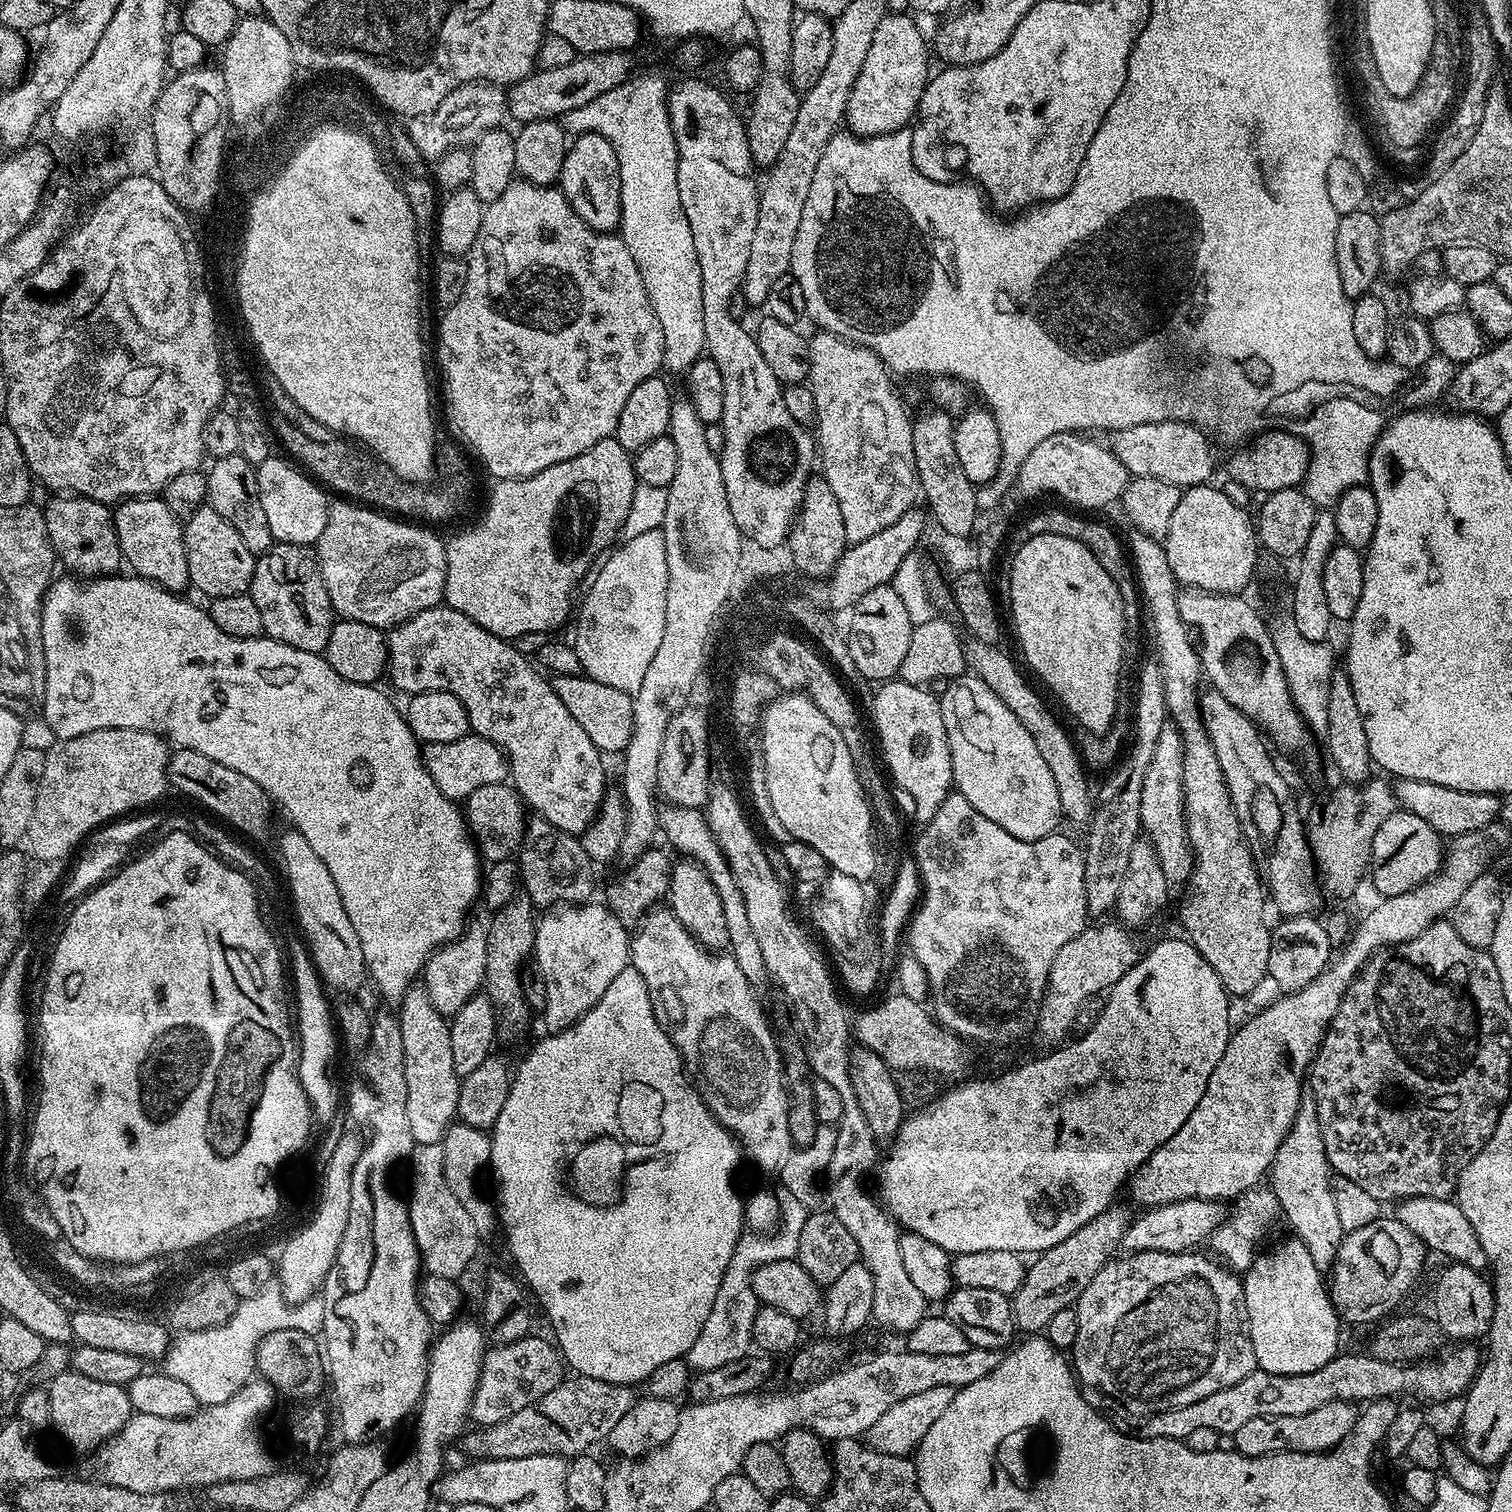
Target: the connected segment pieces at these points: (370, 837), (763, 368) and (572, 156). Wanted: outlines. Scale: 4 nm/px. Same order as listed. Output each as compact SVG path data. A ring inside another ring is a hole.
M113 574L111 576L98 576L95 578L80 579L67 578L68 580L53 579L48 586L48 592L44 595L44 609L42 610L42 646L44 647L44 666L42 669L42 688L44 684L44 724L53 732L56 740L69 740L70 738L78 738L82 734L90 734L94 730L102 730L103 728L129 728L130 730L146 730L152 732L156 736L163 736L165 741L171 742L177 749L189 748L197 751L198 754L204 754L207 758L212 758L216 762L228 766L232 770L238 770L241 774L246 774L252 778L254 782L258 782L265 794L292 819L291 827L302 834L302 838L306 838L306 842L310 842L314 854L318 854L318 858L322 858L322 863L326 866L326 870L330 870L330 878L334 878L334 886L338 886L338 894L342 894L342 906L346 906L346 915L350 917L350 922L354 925L354 934L358 934L358 943L362 946L362 958L366 962L366 970L370 977L371 983L376 983L376 988L388 1000L399 1002L404 999L409 988L413 987L412 980L421 975L424 971L424 963L430 959L443 944L448 944L455 940L466 927L464 919L468 916L468 911L472 908L472 903L477 903L478 897L482 892L482 857L476 850L476 845L468 830L468 821L464 818L461 805L457 801L446 798L442 794L442 790L438 790L438 786L434 782L434 778L430 778L430 774L424 768L424 758L422 755L421 741L417 740L416 735L408 729L408 722L403 711L400 712L392 705L392 700L384 692L379 692L379 687L371 684L359 684L358 682L350 682L344 680L342 674L338 674L338 670L334 670L334 666L330 666L330 662L324 659L323 655L318 652L307 652L306 650L294 650L294 646L286 646L277 640L269 640L267 638L257 638L247 640L246 638L230 638L230 634L222 634L222 630L218 630L218 626L214 626L214 622L210 618L210 614L203 607L199 608L196 604L191 604L188 600L183 600L183 595L175 592L167 592L162 586L158 586L154 582L144 580L135 574Z
M684 80L668 94L668 117L674 130L678 158L678 202L682 202L682 210L690 222L690 234L694 234L694 250L698 254L698 270L702 274L702 326L706 326L704 347L707 359L713 360L722 373L722 386L726 390L724 403L724 451L719 453L722 466L722 482L726 482L726 502L730 502L730 514L734 514L734 522L742 532L754 534L762 544L783 545L788 533L800 511L804 500L804 488L813 475L812 463L818 460L818 444L805 425L794 422L790 410L786 410L784 390L778 378L774 378L774 370L770 370L770 362L762 358L762 350L758 350L758 342L751 331L743 328L741 321L731 313L730 298L741 291L746 274L746 261L750 258L750 242L754 239L754 225L758 222L758 202L760 188L751 180L754 165L750 154L748 129L736 108L712 85L704 80ZM782 428L776 436L794 436L798 442L794 452L792 466L788 462L778 462L786 466L774 464L774 470L766 470L760 458L746 458L750 452L748 444L758 434L768 430Z
M581 132L568 145L558 187L570 202L574 214L599 232L615 233L620 227L620 167L614 146L602 134Z

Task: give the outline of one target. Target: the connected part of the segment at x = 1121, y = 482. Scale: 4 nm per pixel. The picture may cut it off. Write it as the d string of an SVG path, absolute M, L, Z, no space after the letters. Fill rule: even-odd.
M1079 431L1074 432L1059 432L1058 434L1054 434L1050 438L1046 438L1046 442L1042 442L1039 446L1034 446L1034 450L1030 453L1030 458L1026 458L1026 462L1022 462L1020 464L1019 473L1016 476L1016 480L1014 483L1015 493L1019 493L1022 496L1036 496L1039 492L1053 492L1056 496L1061 496L1062 499L1080 507L1080 508L1088 508L1090 510L1096 510L1098 508L1104 508L1110 505L1112 502L1116 501L1116 503L1123 497L1124 495L1124 487L1128 485L1129 482L1129 474L1126 470L1126 466L1122 466L1122 462L1118 460L1118 458L1113 454L1111 447L1107 443L1099 444L1096 440L1091 440L1091 435L1081 434Z

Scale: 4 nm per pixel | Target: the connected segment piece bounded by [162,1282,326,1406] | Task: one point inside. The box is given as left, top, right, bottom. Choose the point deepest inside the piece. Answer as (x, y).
(216, 1362)

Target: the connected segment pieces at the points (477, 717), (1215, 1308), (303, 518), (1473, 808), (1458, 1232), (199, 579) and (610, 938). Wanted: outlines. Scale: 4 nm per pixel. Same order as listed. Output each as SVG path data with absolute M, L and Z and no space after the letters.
M437 606L430 610L422 610L418 614L414 614L414 618L395 625L387 633L386 639L388 641L388 667L386 669L386 676L387 679L392 679L392 684L398 691L408 692L407 694L418 692L449 692L450 694L454 694L454 698L458 698L458 702L462 702L462 706L466 706L469 729L475 735L494 741L503 750L504 757L508 760L510 783L519 792L525 805L535 815L542 817L543 820L550 822L554 826L558 826L558 830L568 832L571 836L579 837L580 833L588 829L590 822L598 814L601 802L604 801L604 793L606 791L606 785L604 785L605 757L596 749L594 742L590 742L586 730L582 730L582 726L578 726L578 721L574 719L574 714L570 714L570 710L566 710L566 706L562 706L562 698L558 698L558 694L553 690L549 677L537 671L534 664L534 669L532 669L531 662L515 648L517 646L515 643L503 640L501 636L490 634L490 630L482 630L482 626L478 626L478 622L466 618L466 614L462 614L458 610L447 606Z
M1200 1250L1133 1252L1109 1260L1106 1266L1102 1266L1102 1270L1098 1270L1098 1274L1094 1274L1094 1278L1090 1278L1090 1286L1082 1290L1080 1299L1074 1305L1078 1318L1078 1338L1070 1349L1070 1363L1087 1400L1095 1401L1097 1405L1104 1404L1107 1400L1117 1400L1120 1404L1127 1400L1141 1400L1144 1404L1153 1404L1153 1409L1156 1410L1190 1406L1190 1402L1198 1402L1198 1398L1207 1398L1209 1394L1218 1394L1218 1390L1226 1390L1226 1386L1234 1386L1234 1382L1242 1382L1246 1374L1257 1371L1254 1346L1248 1336L1244 1281L1219 1259L1208 1256L1203 1256Z
M280 454L266 458L266 462L255 465L255 469L258 498L270 522L273 541L281 544L315 545L316 540L322 538L322 530L326 530L329 493L313 480L307 471L301 470L295 463L289 462Z
M1397 779L1392 784L1396 803L1410 814L1418 814L1441 838L1451 838L1482 830L1482 826L1497 823L1500 815L1501 797L1494 792L1471 792L1470 790L1450 790L1450 786L1438 786L1438 782Z
M1406 1198L1395 1205L1394 1218L1406 1226L1406 1230L1414 1230L1416 1237L1424 1243L1429 1253L1441 1252L1445 1261L1462 1266L1470 1266L1475 1272L1483 1273L1488 1268L1486 1250L1482 1250L1482 1242L1478 1242L1478 1234L1474 1234L1474 1226L1466 1214L1449 1198Z
M202 507L184 524L184 545L188 563L188 579L207 598L247 593L252 587L252 575L257 557L246 550L238 530L218 514L218 510Z
M585 902L575 906L560 906L548 910L536 922L536 947L534 964L544 983L544 1024L549 1033L561 1032L576 1023L600 1001L602 994L618 974L630 964L629 929L603 903Z

